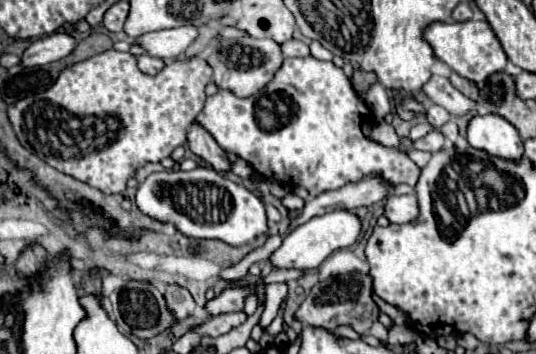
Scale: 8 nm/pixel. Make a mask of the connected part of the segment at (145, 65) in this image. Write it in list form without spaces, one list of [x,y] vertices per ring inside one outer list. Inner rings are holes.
[[[143,54],[143,56],[139,56],[137,58],[137,64],[139,64],[139,70],[143,72],[143,74],[157,74],[163,66],[165,66],[165,62],[161,60],[161,58],[153,58],[153,56],[147,56],[147,54]]]

